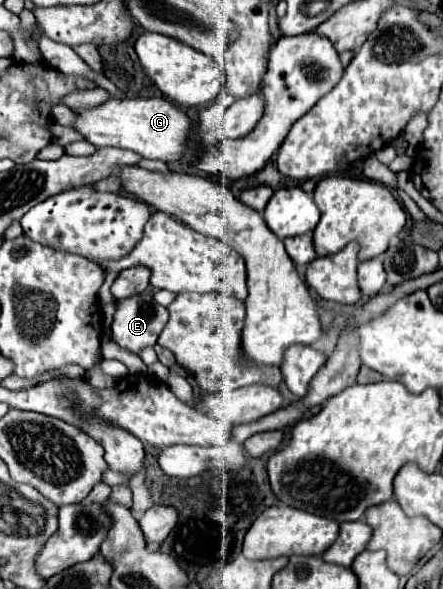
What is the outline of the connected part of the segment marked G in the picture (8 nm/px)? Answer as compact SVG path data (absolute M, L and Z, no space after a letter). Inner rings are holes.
M110 95L102 105L82 109L72 107L74 121L72 129L76 129L86 141L96 147L118 147L130 149L140 157L162 159L164 163L176 161L182 157L186 147L186 137L190 133L190 119L184 111L172 105L166 99L118 99Z

